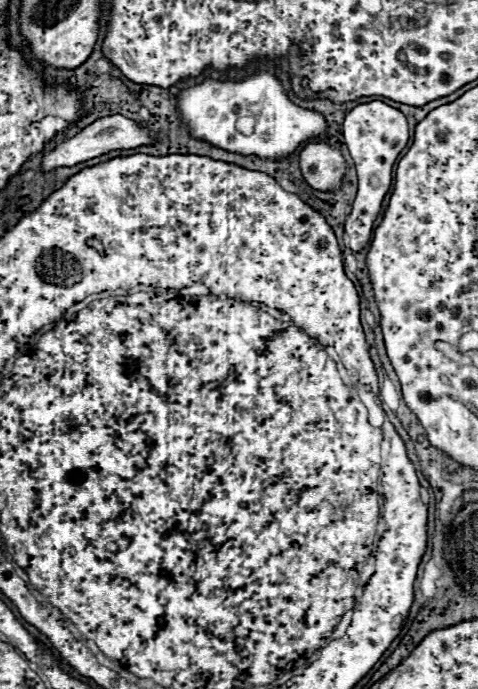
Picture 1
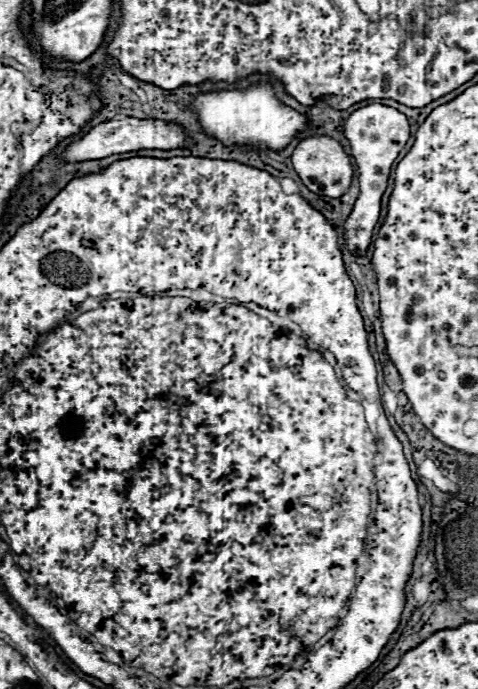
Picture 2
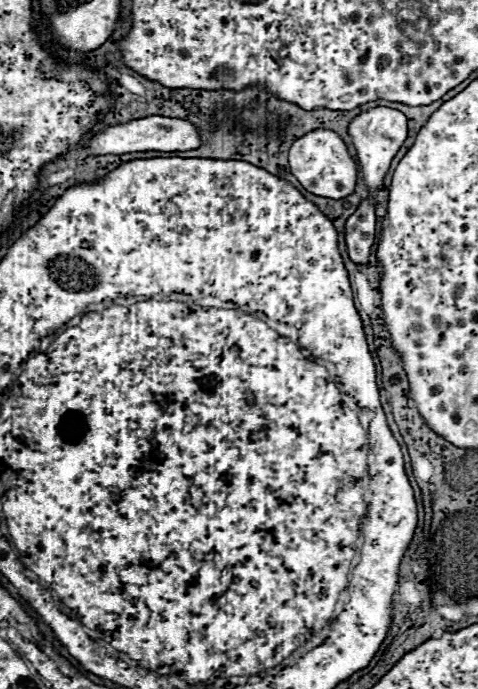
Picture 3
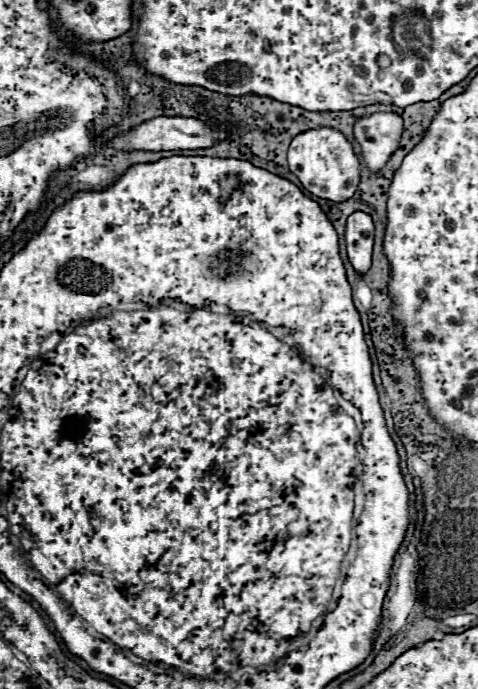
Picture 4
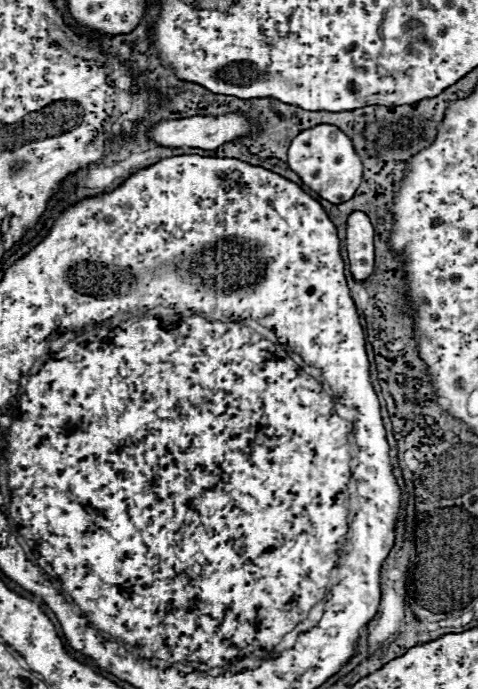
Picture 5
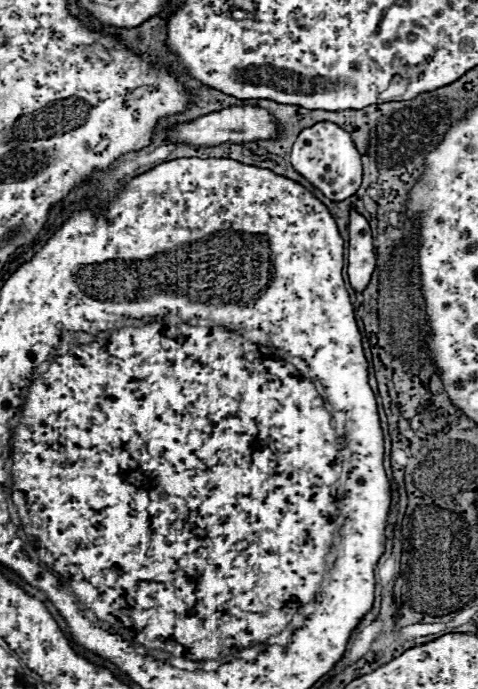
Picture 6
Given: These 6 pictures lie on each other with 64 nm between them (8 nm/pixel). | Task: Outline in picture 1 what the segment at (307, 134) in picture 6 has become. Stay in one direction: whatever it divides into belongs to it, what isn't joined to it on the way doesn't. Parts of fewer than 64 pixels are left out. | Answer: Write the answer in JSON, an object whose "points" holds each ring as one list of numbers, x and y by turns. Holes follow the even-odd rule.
{"points":[[322,140,304,144,296,158,306,184,320,192,336,192,348,174,348,164,340,148]]}

